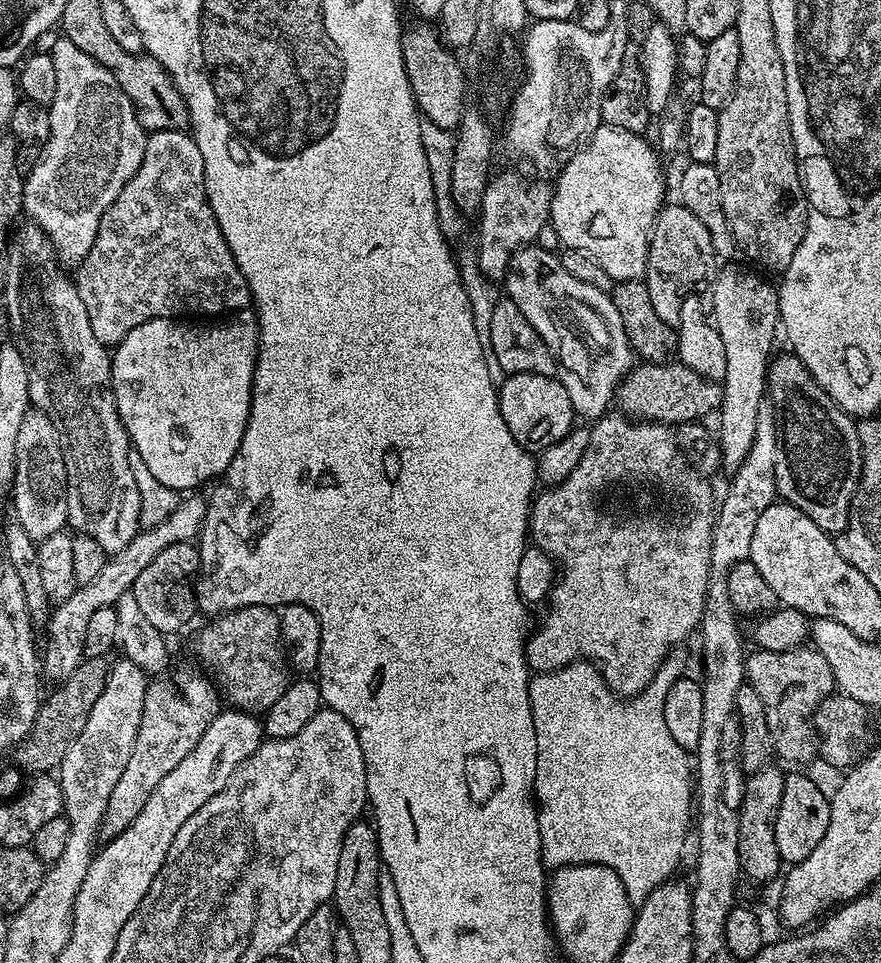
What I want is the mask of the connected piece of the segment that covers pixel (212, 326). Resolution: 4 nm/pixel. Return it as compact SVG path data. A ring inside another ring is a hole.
M165 318L163 320L147 320L142 326L138 326L134 330L130 330L130 334L126 334L126 338L118 345L115 345L114 351L111 353L112 358L112 393L116 399L116 409L120 415L120 420L124 423L124 429L128 431L128 439L130 441L131 447L135 449L139 454L141 454L142 459L149 466L150 472L154 474L154 478L158 482L162 482L166 487L170 487L175 490L183 490L182 488L188 488L184 490L196 490L203 480L208 480L211 476L219 477L223 474L226 469L228 469L228 463L234 458L234 454L238 450L240 445L240 439L244 433L244 427L248 425L248 415L252 409L252 379L254 378L254 370L256 369L256 334L251 323L239 324L236 318L229 319L232 320L229 324L216 324L220 322L200 322L204 324L184 324L188 322L181 322L176 318Z

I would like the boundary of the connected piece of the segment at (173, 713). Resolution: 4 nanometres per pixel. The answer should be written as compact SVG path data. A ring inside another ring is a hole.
M182 672L176 680L182 688L184 700L168 700L160 688L149 687L144 694L144 709L140 719L140 729L134 742L132 756L126 761L126 770L122 778L114 782L114 790L106 802L104 817L100 823L99 835L111 838L122 834L142 814L142 806L150 802L150 794L158 790L158 782L194 750L205 726L212 721L218 711L218 692L213 681L207 675L196 672ZM197 672L197 673L196 673ZM199 674L201 676L199 676Z

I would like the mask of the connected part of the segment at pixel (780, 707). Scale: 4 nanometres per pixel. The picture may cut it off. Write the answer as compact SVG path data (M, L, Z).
M812 646L792 648L789 652L752 650L746 656L746 680L754 690L758 690L758 698L762 698L762 706L766 706L770 744L771 747L776 747L777 754L784 760L808 760L814 756L812 716L818 705L834 692L830 662L826 662L824 655Z

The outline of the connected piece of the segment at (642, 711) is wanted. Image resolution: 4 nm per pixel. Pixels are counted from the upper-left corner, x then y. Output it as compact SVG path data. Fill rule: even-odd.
M672 658L665 659L656 669L652 680L637 696L624 699L616 695L604 682L600 669L592 662L573 662L564 668L556 668L552 672L541 672L531 677L528 685L530 702L532 703L532 717L534 730L538 738L538 758L536 759L536 786L534 799L538 805L536 817L540 827L540 859L549 869L566 868L569 864L601 864L612 868L624 884L631 899L643 901L665 882L673 879L676 863L680 860L680 851L684 848L684 835L688 832L688 815L694 812L694 772L690 767L690 756L680 748L678 742L670 736L666 728L663 703L666 701L667 691L675 680L680 679L682 671Z

